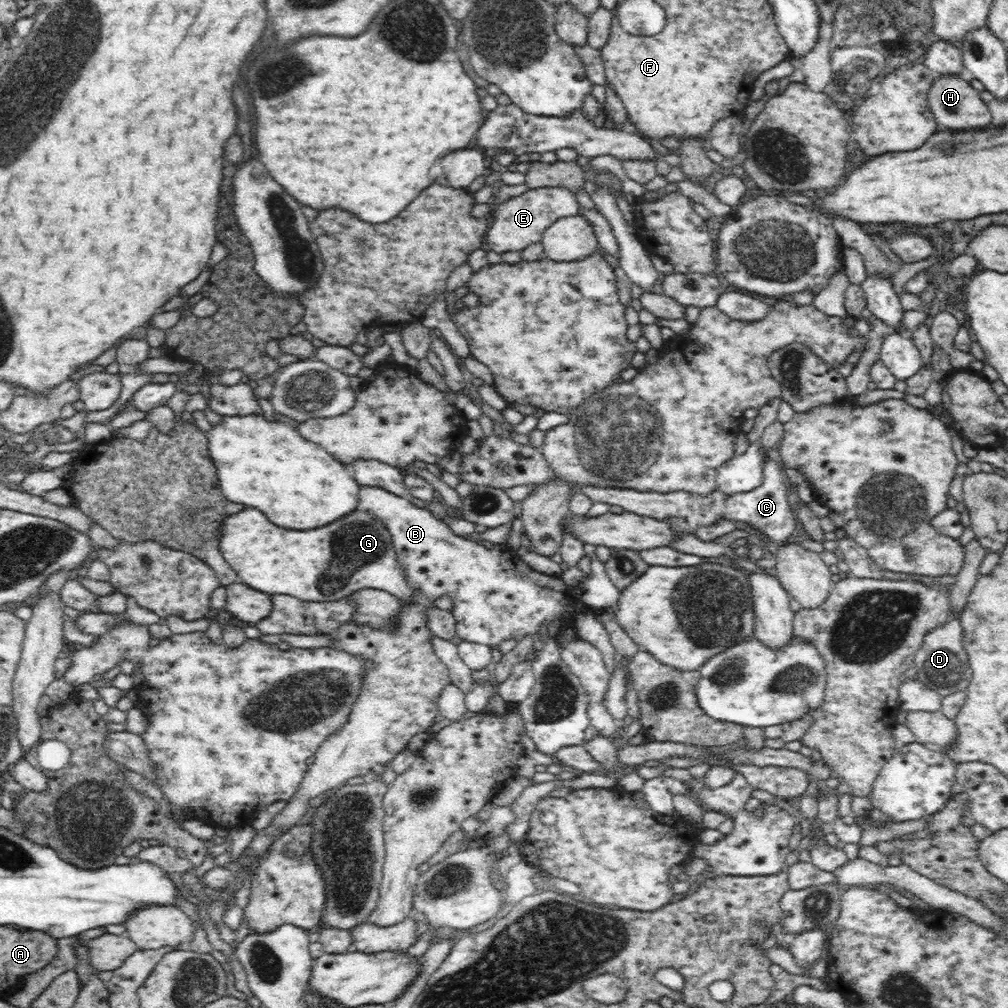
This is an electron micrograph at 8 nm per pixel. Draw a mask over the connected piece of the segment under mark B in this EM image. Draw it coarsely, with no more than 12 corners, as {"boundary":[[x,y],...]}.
{"boundary":[[360,485],[398,565],[462,641],[537,640],[592,607],[506,544]]}

